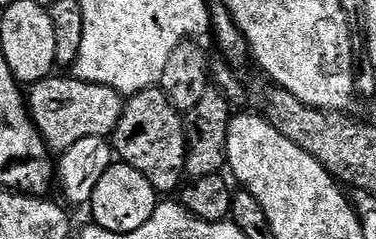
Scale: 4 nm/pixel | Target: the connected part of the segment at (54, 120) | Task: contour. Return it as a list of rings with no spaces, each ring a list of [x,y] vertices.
[[[74,77],[55,78],[30,84],[25,99],[35,128],[47,142],[48,151],[62,153],[85,137],[109,137],[114,133],[117,121],[121,121],[124,96],[105,85],[86,83]]]

